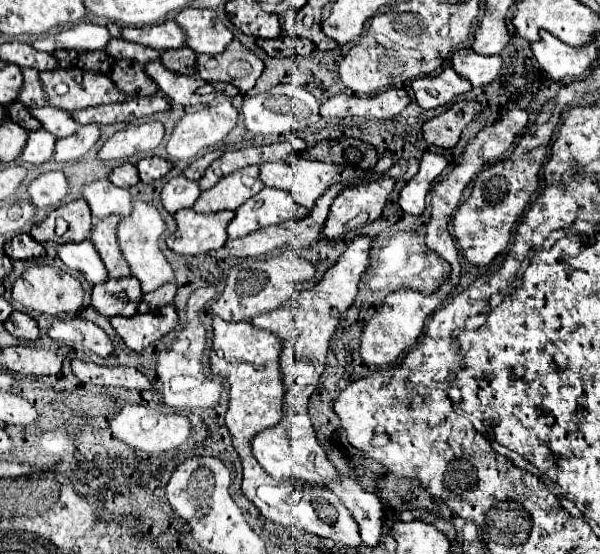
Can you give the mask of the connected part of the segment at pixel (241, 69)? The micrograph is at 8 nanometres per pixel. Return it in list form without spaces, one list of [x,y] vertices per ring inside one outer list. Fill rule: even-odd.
[[[233,39],[227,45],[227,49],[223,53],[215,55],[215,57],[199,55],[197,57],[197,73],[207,83],[215,83],[215,81],[231,83],[239,91],[245,93],[245,91],[253,89],[255,81],[261,77],[261,73],[263,73],[263,61],[257,59],[237,39]],[[211,59],[215,59],[213,67],[207,65]]]

